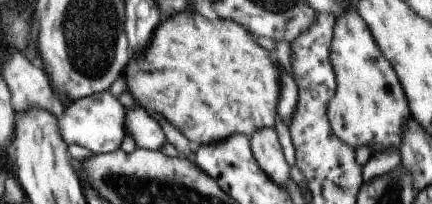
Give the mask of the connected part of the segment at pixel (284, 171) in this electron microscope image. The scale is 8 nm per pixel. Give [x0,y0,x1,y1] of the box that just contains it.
[248,127,291,188]

